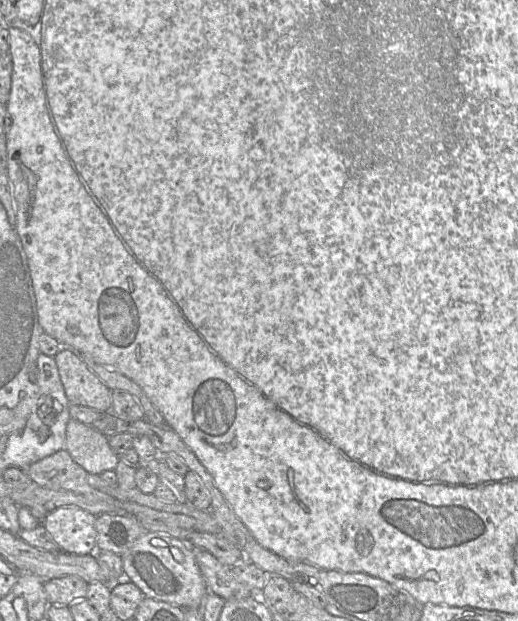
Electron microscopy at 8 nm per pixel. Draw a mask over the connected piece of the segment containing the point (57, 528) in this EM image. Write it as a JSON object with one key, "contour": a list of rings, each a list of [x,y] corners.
{"contour":[[[63,506],[49,512],[42,521],[63,552],[87,555],[96,550],[96,516],[77,506]]]}

